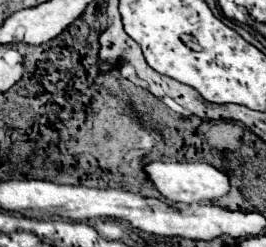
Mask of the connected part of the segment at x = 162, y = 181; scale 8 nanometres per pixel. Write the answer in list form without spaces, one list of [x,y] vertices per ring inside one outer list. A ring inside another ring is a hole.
[[[149,162],[143,166],[147,180],[159,190],[159,194],[173,204],[193,204],[203,200],[215,200],[229,192],[229,176],[205,162]]]

